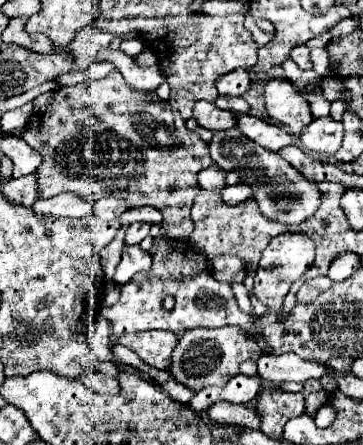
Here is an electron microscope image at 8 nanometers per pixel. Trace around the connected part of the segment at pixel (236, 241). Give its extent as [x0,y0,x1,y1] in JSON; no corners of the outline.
[188,199,292,271]

